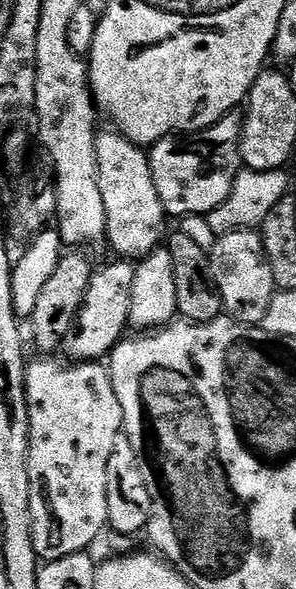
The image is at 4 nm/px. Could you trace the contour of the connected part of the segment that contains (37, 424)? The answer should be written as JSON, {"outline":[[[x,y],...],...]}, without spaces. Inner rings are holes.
{"outline":[[[59,358],[39,359],[43,360],[32,359],[27,365],[29,486],[33,546],[40,561],[46,562],[65,558],[74,552],[88,551],[103,528],[105,532],[108,527],[109,454],[113,454],[113,442],[117,442],[123,432],[123,415],[121,402],[117,402],[117,394],[113,390],[110,371],[102,363],[75,362],[68,366]]]}

